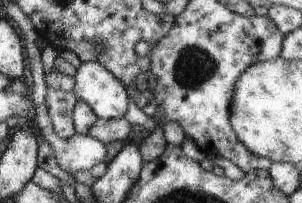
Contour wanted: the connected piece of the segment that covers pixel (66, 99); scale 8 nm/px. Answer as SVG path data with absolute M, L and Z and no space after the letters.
M52 88L47 90L46 104L48 116L51 120L51 128L64 140L68 140L70 136L77 132L72 112L78 101L74 91L52 90Z

